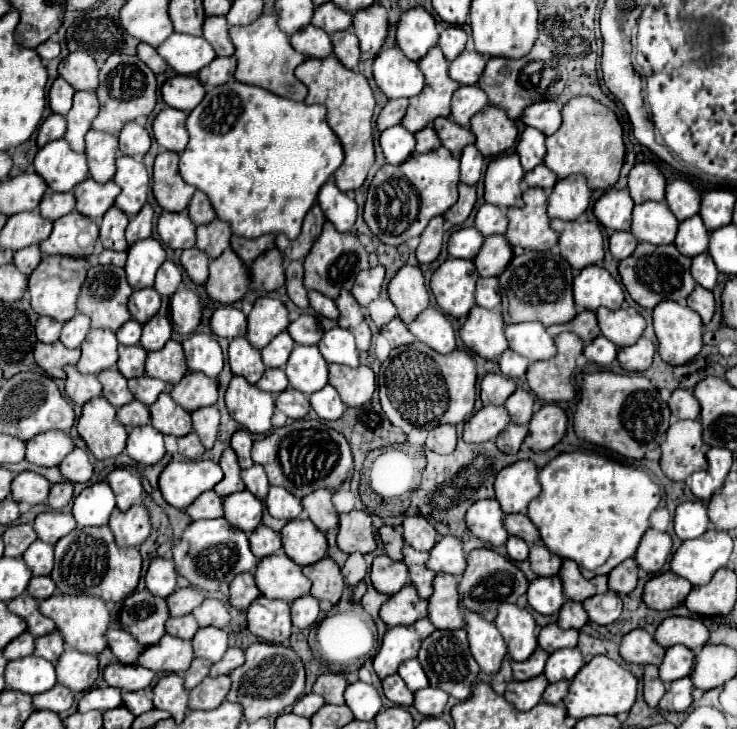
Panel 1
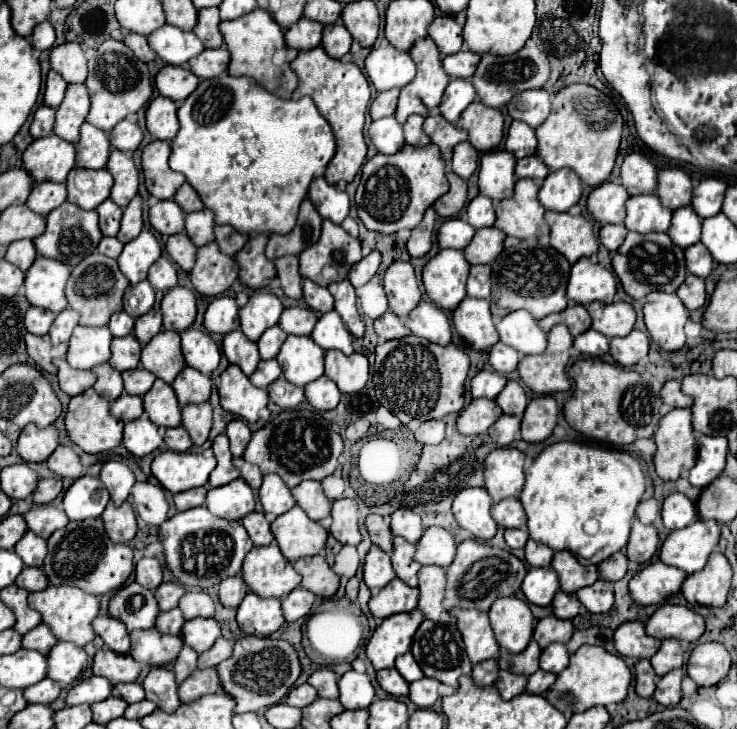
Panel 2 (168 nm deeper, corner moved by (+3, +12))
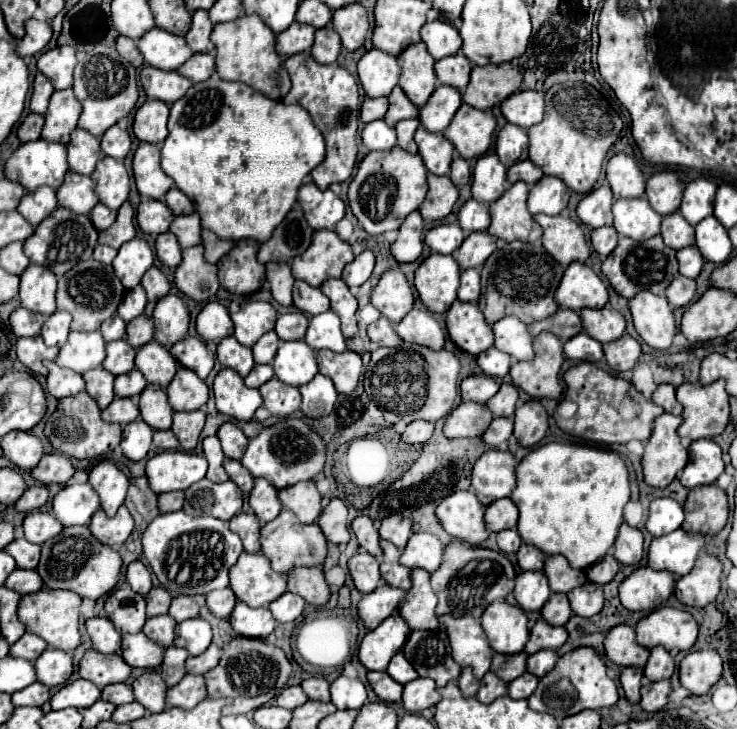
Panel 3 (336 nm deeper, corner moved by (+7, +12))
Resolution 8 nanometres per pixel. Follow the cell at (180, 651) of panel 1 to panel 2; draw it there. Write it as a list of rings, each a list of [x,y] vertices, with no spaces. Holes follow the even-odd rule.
[[[157,628],[133,630],[131,632],[131,656],[133,660],[149,666],[169,666],[177,652],[181,650],[183,640],[179,636],[161,634]]]

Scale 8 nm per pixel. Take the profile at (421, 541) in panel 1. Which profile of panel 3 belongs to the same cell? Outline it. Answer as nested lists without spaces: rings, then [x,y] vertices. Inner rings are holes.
[[[389,514],[387,518],[383,518],[381,528],[379,528],[381,538],[397,544],[399,550],[405,548],[411,532],[413,532],[413,522],[411,522],[411,518],[401,516],[401,514]]]

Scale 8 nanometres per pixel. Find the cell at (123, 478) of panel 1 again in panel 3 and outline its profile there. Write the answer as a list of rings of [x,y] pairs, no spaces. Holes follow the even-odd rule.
[[[101,460],[91,472],[89,472],[89,484],[97,490],[101,498],[101,508],[115,516],[117,508],[125,500],[125,492],[129,486],[129,478],[109,460]]]

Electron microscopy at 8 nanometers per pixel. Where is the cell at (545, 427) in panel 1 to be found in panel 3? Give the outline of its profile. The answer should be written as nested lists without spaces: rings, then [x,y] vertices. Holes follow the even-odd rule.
[[[529,400],[521,408],[515,410],[515,438],[521,446],[531,448],[539,444],[549,428],[547,410],[539,400]]]

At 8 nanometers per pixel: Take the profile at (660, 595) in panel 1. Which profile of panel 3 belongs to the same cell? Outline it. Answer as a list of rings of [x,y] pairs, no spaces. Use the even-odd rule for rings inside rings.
[[[643,566],[621,582],[619,598],[621,604],[631,612],[655,610],[673,594],[673,588],[675,588],[675,576],[671,572]]]

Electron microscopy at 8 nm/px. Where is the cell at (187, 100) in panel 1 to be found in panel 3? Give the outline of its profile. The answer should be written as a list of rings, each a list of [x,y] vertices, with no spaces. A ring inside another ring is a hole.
[[[149,66],[141,70],[141,84],[149,98],[173,104],[191,88],[193,82],[177,70],[157,70]]]

